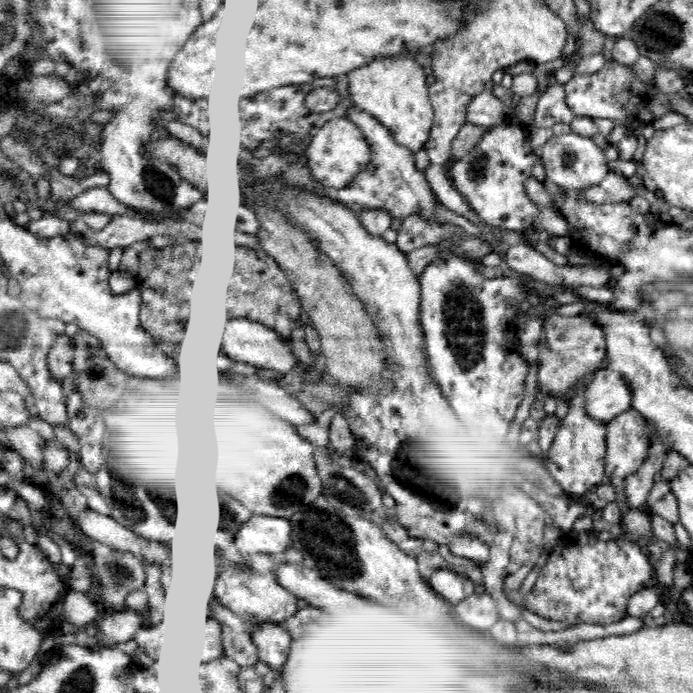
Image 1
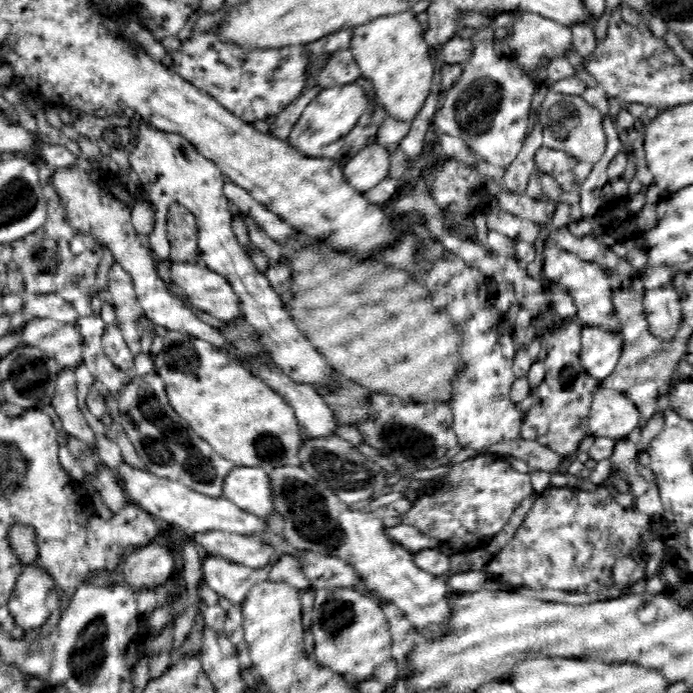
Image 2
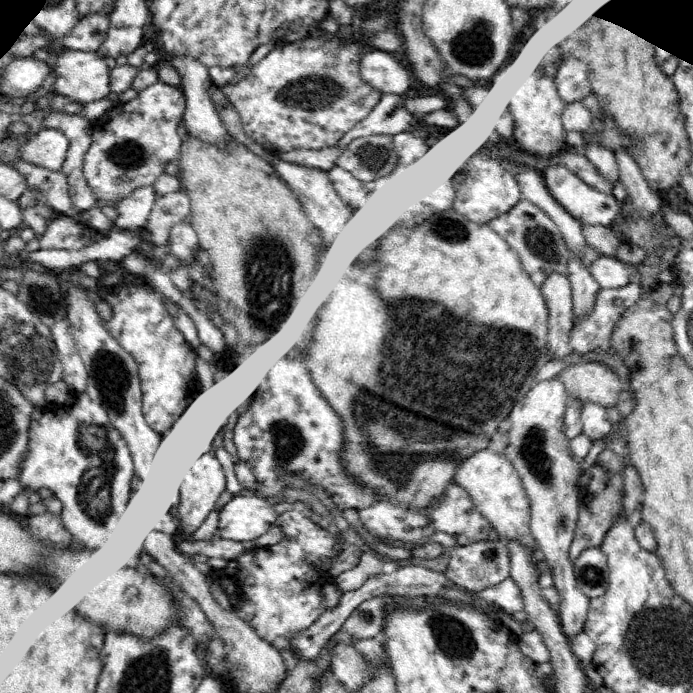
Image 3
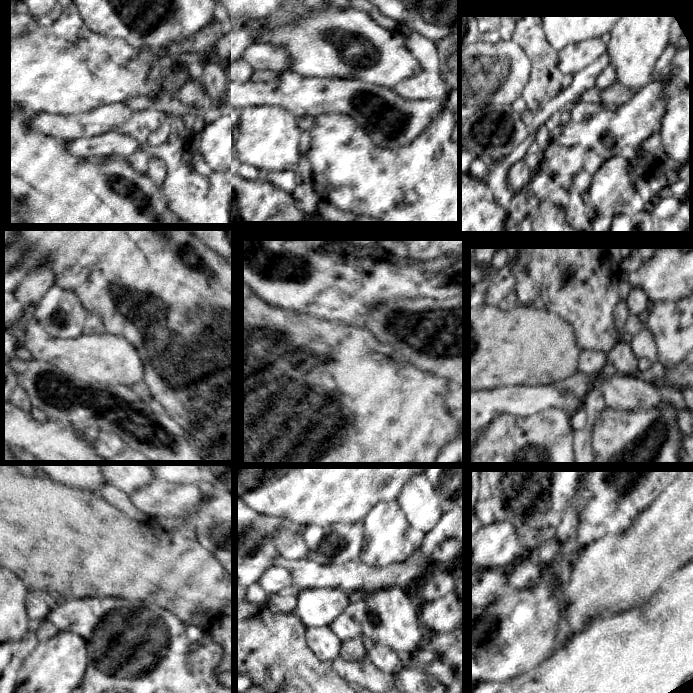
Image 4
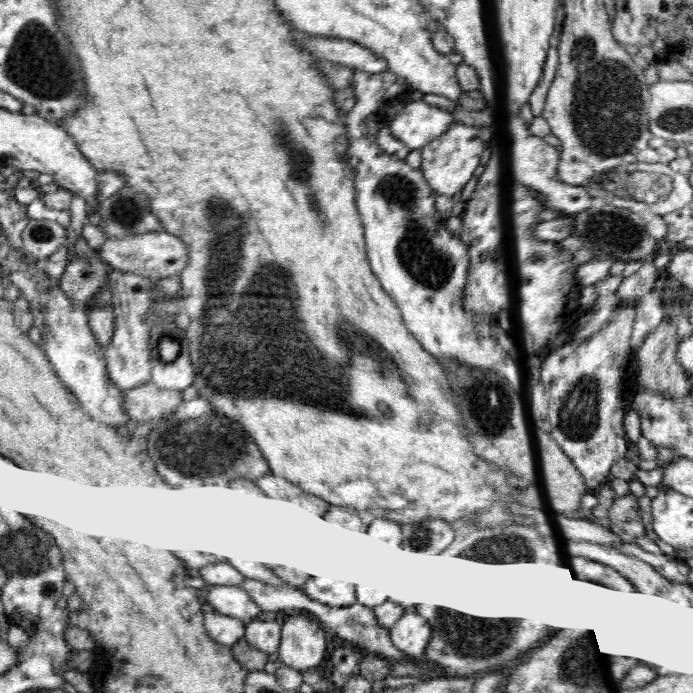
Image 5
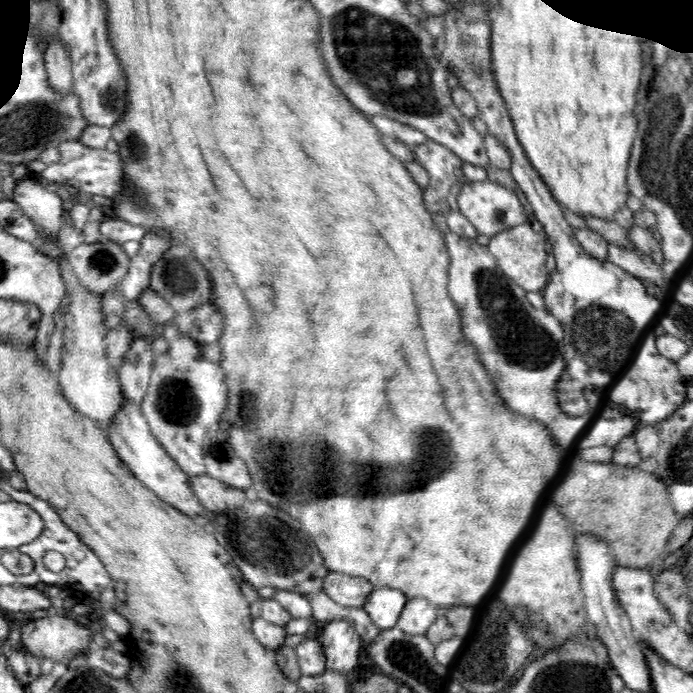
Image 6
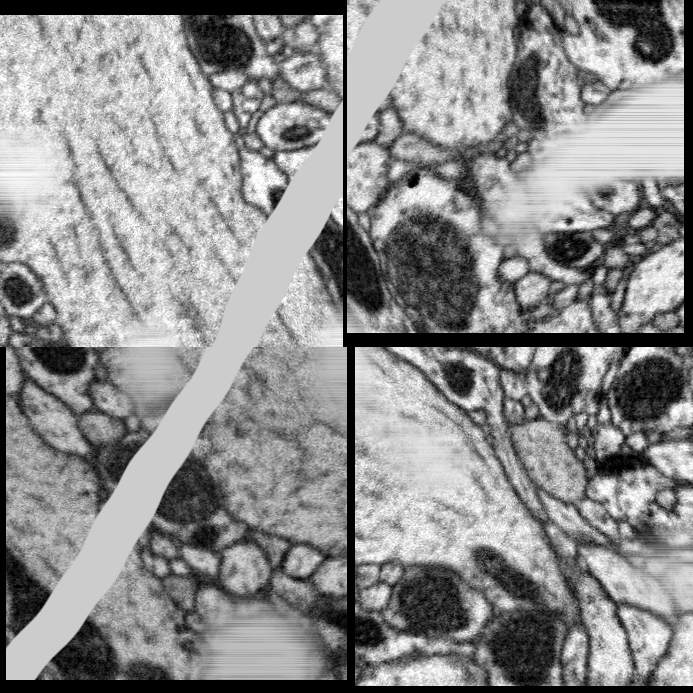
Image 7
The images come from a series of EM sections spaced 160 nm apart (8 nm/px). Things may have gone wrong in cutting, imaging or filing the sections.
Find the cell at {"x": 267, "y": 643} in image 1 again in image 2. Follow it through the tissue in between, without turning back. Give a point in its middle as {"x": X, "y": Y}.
{"x": 232, "y": 581}

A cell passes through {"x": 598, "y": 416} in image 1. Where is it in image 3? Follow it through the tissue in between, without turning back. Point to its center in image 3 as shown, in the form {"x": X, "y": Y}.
{"x": 48, "y": 148}

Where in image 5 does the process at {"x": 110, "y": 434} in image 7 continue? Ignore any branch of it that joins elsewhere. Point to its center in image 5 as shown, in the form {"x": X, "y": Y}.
{"x": 147, "y": 405}

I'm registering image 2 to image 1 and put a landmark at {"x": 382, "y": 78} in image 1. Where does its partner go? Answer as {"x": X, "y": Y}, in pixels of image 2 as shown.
{"x": 378, "y": 25}

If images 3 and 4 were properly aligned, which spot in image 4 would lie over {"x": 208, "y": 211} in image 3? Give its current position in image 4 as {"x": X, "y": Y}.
{"x": 491, "y": 317}

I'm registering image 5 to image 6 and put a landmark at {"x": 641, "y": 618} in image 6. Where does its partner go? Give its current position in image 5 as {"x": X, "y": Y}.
{"x": 622, "y": 554}

